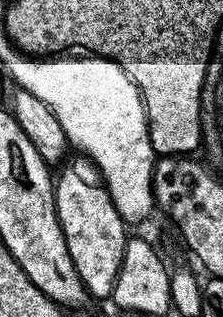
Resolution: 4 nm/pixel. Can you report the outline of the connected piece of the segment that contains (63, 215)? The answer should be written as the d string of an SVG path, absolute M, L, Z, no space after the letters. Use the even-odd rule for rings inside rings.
M85 155L77 156L71 156L57 170L54 182L55 211L58 213L60 227L63 228L64 239L67 240L68 252L72 255L76 271L89 296L94 299L109 298L113 294L116 275L124 259L128 225L116 211L106 186L102 184L102 175L93 161Z

